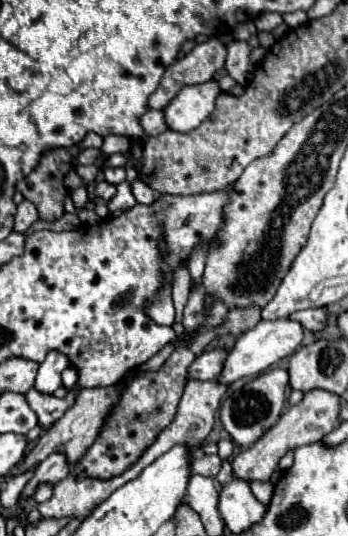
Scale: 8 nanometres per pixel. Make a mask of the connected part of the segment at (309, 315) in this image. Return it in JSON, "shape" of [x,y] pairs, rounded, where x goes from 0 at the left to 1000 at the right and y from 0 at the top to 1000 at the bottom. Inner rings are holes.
{"shape":[[[920,571],[920,575],[891,575],[891,578],[868,578],[868,582],[845,582],[833,593],[868,601],[868,608],[891,619],[914,619],[931,616],[943,608],[943,575]]]}

